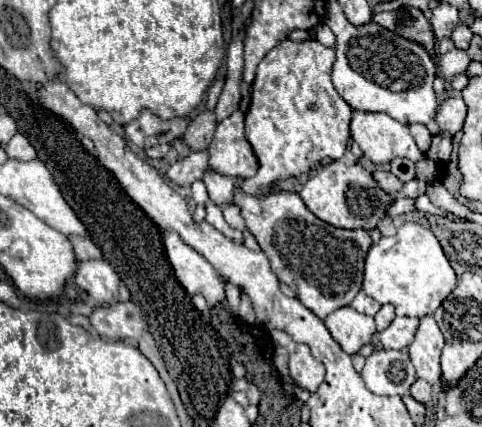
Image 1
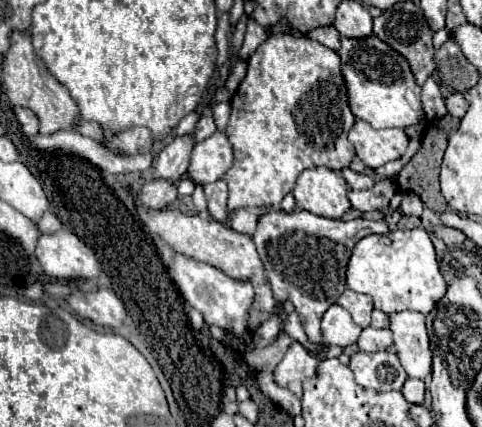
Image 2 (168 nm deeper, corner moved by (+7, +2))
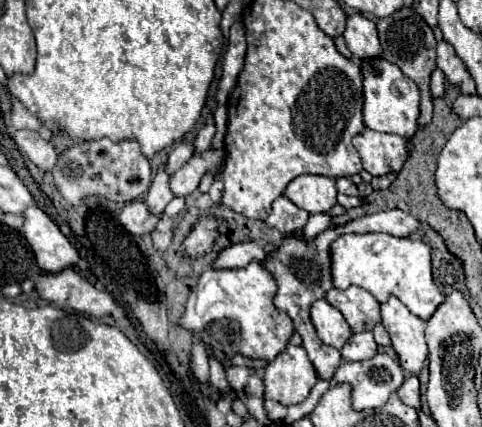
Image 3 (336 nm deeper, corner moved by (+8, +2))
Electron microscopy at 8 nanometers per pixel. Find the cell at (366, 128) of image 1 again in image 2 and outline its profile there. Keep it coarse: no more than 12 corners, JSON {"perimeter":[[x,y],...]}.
{"perimeter":[[355,121],[349,141],[365,167],[405,155],[403,129]]}

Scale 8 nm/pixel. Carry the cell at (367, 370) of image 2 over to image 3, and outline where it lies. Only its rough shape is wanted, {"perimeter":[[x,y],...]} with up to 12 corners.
{"perimeter":[[398,359],[344,361],[334,381],[352,385],[354,409],[382,407],[402,385]]}

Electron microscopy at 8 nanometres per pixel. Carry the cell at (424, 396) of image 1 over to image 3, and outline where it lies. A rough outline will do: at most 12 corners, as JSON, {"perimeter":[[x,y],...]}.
{"perimeter":[[410,375],[398,397],[414,409],[420,409],[418,377]]}

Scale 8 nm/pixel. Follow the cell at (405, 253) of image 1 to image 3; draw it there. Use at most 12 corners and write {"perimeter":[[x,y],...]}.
{"perimeter":[[388,233],[340,235],[334,287],[398,297],[428,321],[444,301],[430,247]]}

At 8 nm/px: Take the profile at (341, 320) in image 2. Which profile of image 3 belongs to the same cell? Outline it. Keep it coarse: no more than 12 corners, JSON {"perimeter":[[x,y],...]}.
{"perimeter":[[328,301],[312,303],[318,337],[334,349],[352,335],[344,315]]}

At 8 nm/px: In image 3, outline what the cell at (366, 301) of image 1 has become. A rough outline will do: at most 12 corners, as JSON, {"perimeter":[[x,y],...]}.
{"perimeter":[[360,287],[330,289],[326,301],[354,333],[372,331],[380,303]]}

